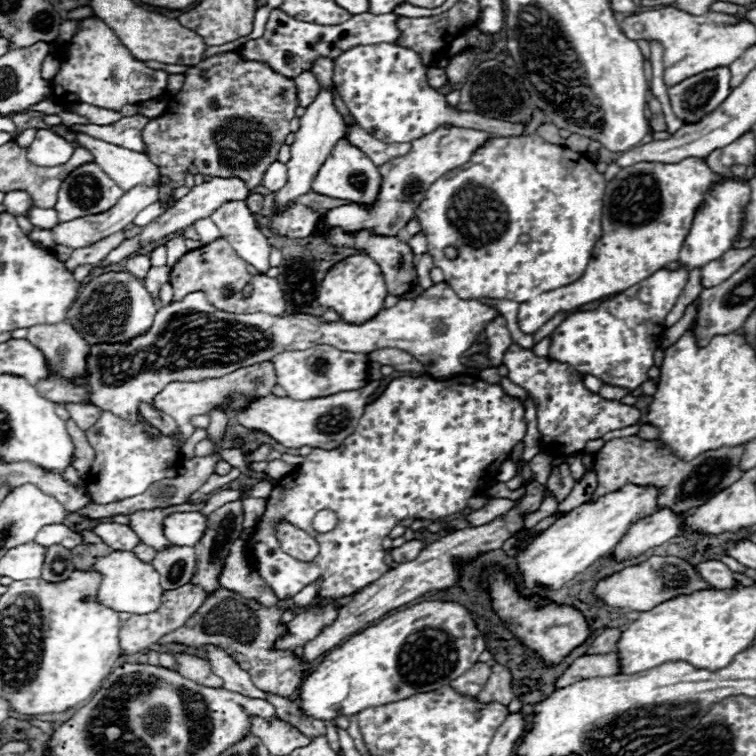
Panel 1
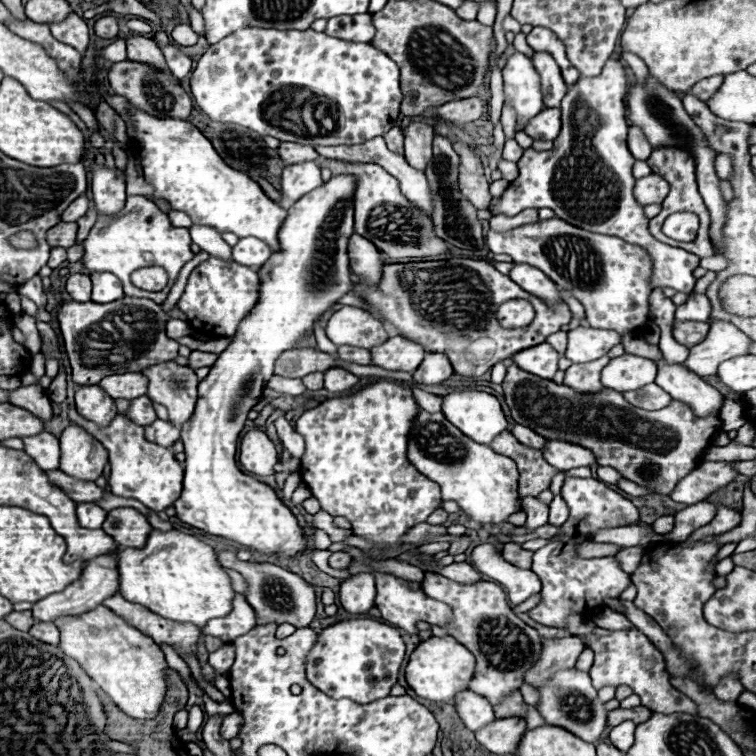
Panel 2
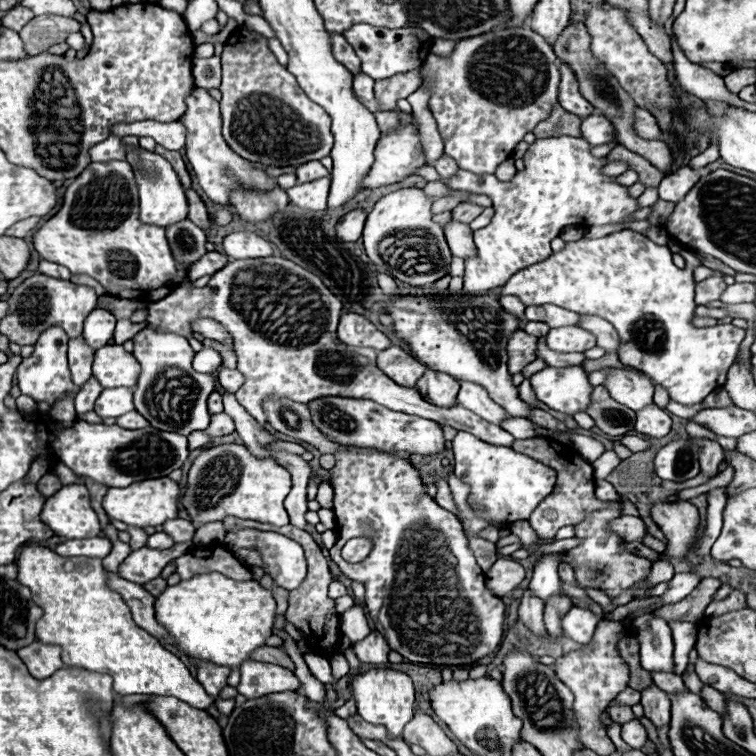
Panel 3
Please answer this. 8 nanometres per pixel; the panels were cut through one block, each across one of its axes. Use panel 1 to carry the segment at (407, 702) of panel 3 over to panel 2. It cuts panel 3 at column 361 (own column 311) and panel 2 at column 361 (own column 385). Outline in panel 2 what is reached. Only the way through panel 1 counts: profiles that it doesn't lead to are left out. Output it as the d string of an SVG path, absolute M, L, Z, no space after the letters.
M344 620L318 634L316 646L310 650L306 672L308 680L328 694L330 698L350 698L358 704L370 704L378 698L386 698L390 688L398 682L398 672L404 660L406 646L400 632L394 626L378 620Z

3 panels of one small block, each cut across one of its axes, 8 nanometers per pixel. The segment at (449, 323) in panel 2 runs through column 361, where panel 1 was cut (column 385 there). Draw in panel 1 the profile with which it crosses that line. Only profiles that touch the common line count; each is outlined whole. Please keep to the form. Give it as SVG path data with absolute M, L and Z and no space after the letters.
M354 254L336 262L332 270L328 270L324 282L320 284L318 302L338 312L346 322L366 322L382 308L386 294L388 290L386 290L386 282L380 272L380 266L366 254Z

